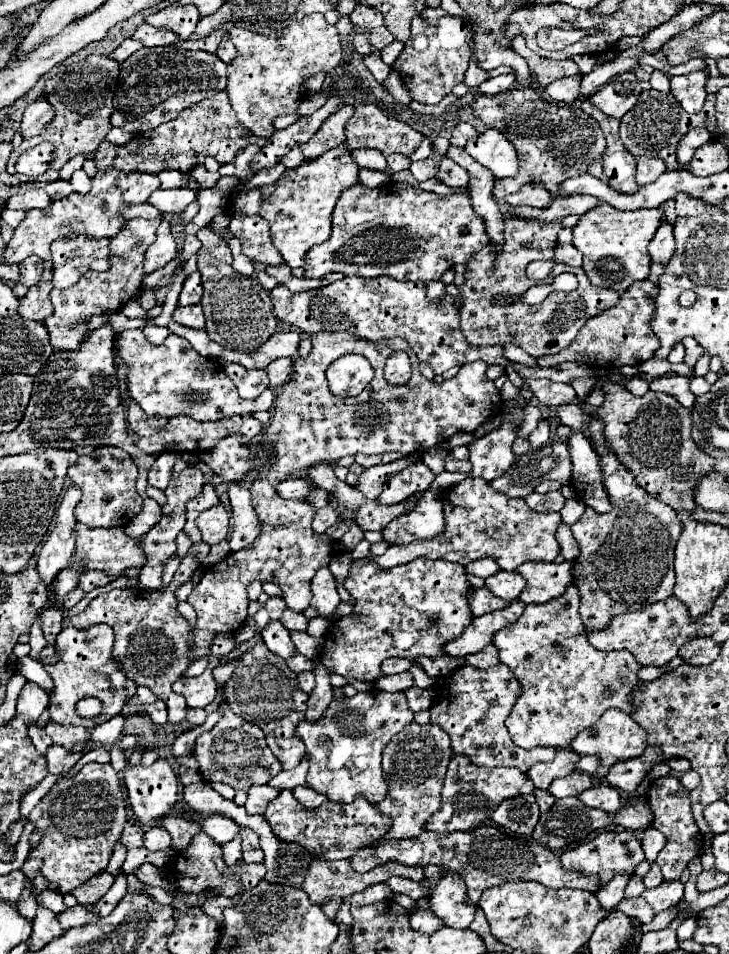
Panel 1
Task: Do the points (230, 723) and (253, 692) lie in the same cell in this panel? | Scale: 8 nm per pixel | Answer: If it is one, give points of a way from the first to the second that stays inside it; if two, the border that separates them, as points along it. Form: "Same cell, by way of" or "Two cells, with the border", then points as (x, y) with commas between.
Two cells, with the border (224, 701), (237, 716), (240, 716), (247, 722), (257, 724), (263, 730), (271, 752), (282, 764), (282, 770)

